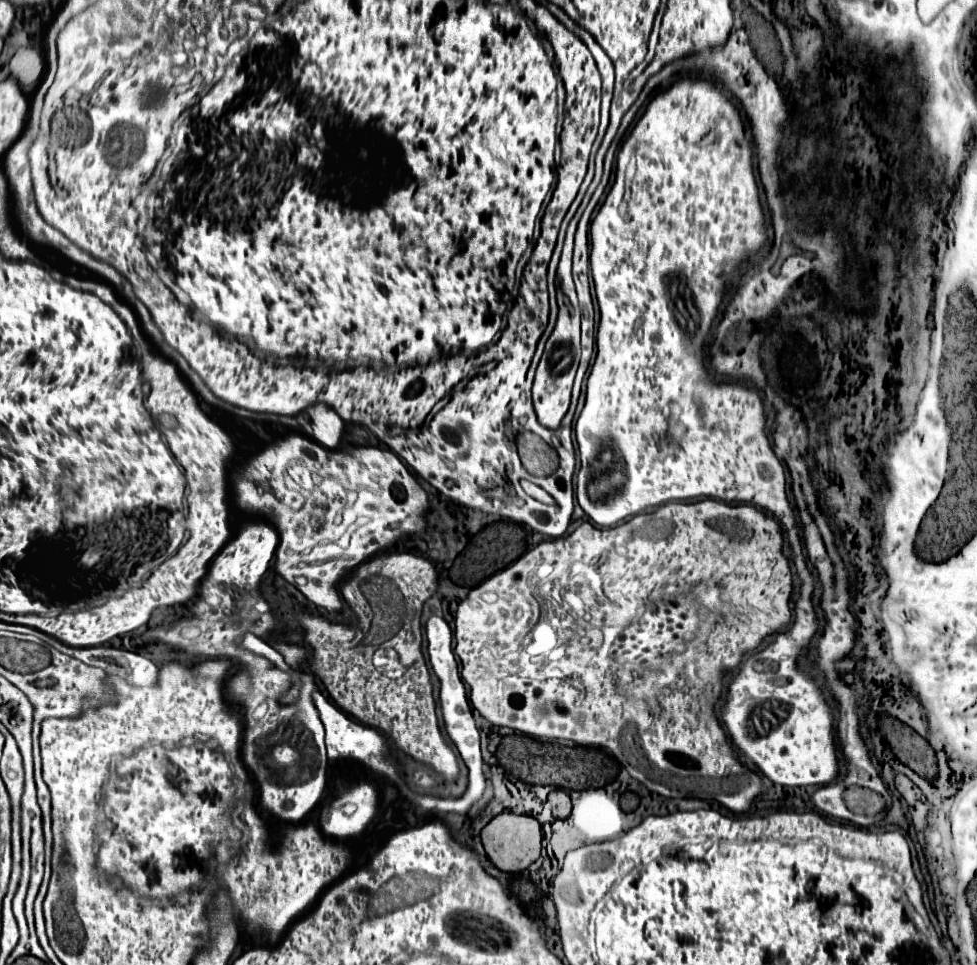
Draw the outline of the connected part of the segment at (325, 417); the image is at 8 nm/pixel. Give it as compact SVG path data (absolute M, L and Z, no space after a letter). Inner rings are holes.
M323 405L321 415L317 415L317 423L311 423L309 437L313 433L313 441L317 441L327 449L337 449L343 439L343 429L345 423L341 421L341 417L331 407Z

